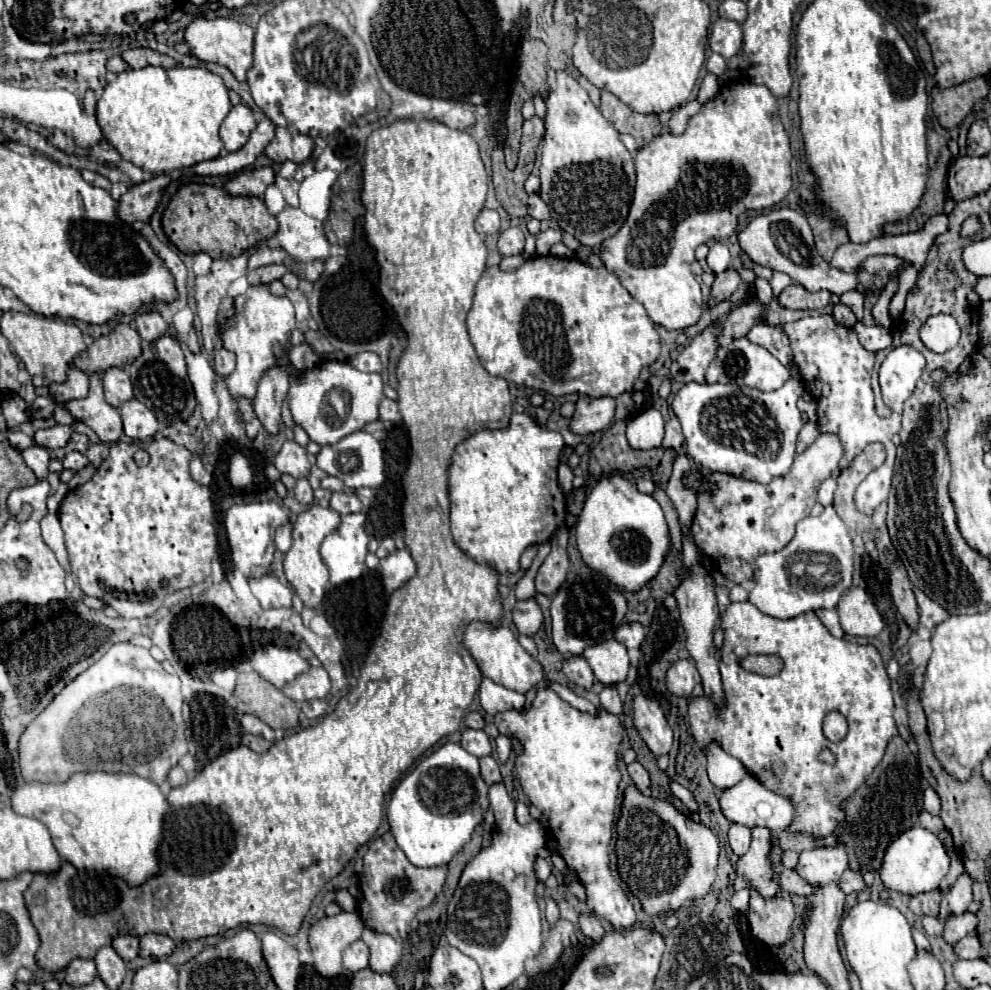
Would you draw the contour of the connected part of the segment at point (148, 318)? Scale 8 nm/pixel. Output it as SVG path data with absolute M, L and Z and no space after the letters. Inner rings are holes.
M142 313L136 315L136 329L140 333L142 339L146 339L148 343L152 343L152 339L160 339L160 335L166 335L168 325L164 323L164 319L158 313Z

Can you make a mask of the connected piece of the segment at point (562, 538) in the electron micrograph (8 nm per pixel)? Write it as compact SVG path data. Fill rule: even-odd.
M560 527L556 535L552 535L550 539L552 551L540 565L536 579L534 579L538 593L554 595L558 587L562 585L562 581L566 579L566 573L570 567L568 555L566 555L566 543L568 543L568 527Z

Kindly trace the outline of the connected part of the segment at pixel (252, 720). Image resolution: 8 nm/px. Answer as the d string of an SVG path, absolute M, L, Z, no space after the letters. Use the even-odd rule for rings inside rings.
M242 715L240 725L242 725L242 729L244 729L246 733L250 733L250 735L260 735L260 737L264 737L266 741L274 741L274 731L272 731L264 721L260 721L260 719L254 717L254 715Z

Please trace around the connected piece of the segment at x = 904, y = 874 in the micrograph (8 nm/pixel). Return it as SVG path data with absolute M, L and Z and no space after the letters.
M914 825L912 829L902 833L896 841L892 841L890 847L886 849L880 877L884 885L892 891L906 893L906 895L918 895L918 893L938 889L942 877L948 873L948 867L950 867L950 859L948 859L948 853L942 841L934 833L922 829L920 825Z

